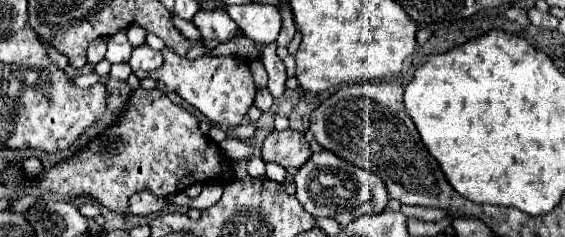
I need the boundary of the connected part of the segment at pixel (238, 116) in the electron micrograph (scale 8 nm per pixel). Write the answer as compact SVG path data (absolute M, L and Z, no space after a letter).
M165 47L161 53L165 59L163 65L153 73L142 73L142 77L138 77L140 80L153 77L157 81L163 81L171 91L175 91L179 97L183 97L189 105L199 109L209 121L217 125L239 125L243 121L257 93L249 63L245 59L237 59L231 55L221 57L205 55L189 61L171 51L169 47Z

